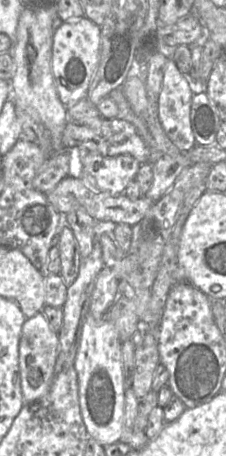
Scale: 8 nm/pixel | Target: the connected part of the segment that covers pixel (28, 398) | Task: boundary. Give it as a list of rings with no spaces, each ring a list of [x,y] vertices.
[[[43,312],[25,320],[19,342],[19,372],[23,406],[43,398],[50,390],[59,350],[59,335],[49,325]]]

